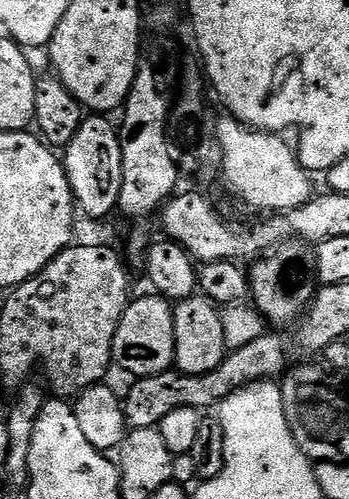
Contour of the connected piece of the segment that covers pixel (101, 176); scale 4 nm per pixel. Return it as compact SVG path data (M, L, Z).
M90 114L83 119L76 138L64 149L64 167L70 189L74 192L77 207L85 216L97 221L105 221L105 216L118 207L120 186L124 178L122 169L122 147L118 141L120 132L109 124L102 114Z

